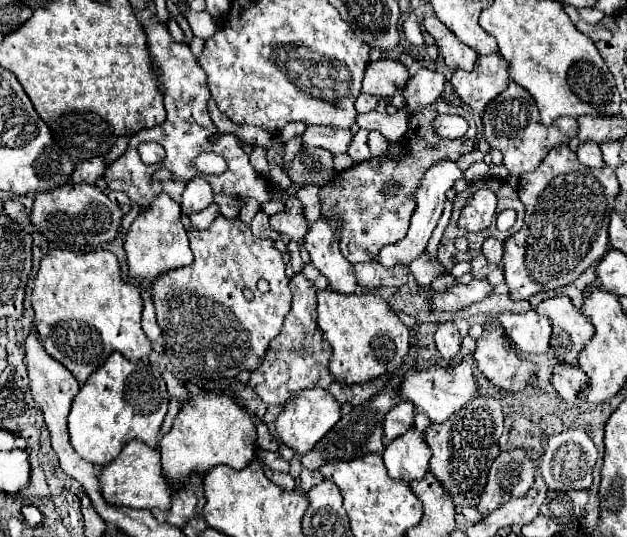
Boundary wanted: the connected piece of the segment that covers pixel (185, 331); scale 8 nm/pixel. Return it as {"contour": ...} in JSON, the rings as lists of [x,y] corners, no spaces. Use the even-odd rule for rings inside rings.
{"contour":[[[222,215],[216,217],[216,221],[210,225],[210,229],[190,229],[188,231],[188,237],[190,237],[190,247],[192,247],[192,253],[194,253],[194,263],[188,265],[188,267],[182,267],[182,269],[176,269],[172,273],[166,273],[164,277],[160,277],[154,285],[152,285],[152,297],[154,297],[154,307],[156,307],[156,317],[158,317],[158,325],[162,329],[162,335],[164,335],[164,349],[166,349],[166,355],[168,359],[172,361],[172,365],[186,375],[186,379],[190,381],[212,381],[212,379],[234,379],[240,371],[256,371],[258,365],[262,365],[262,359],[268,351],[268,345],[270,341],[280,333],[282,329],[282,323],[284,323],[284,317],[286,313],[290,311],[290,301],[292,301],[292,295],[290,295],[290,287],[288,287],[288,277],[284,275],[284,261],[282,261],[282,253],[274,249],[274,243],[270,239],[258,239],[250,233],[250,227],[244,225],[240,219],[234,219],[234,221],[228,221],[224,219]],[[260,279],[266,279],[270,289],[266,293],[258,291],[258,281]],[[244,289],[248,289],[252,293],[252,297],[246,297],[244,295]]]}

